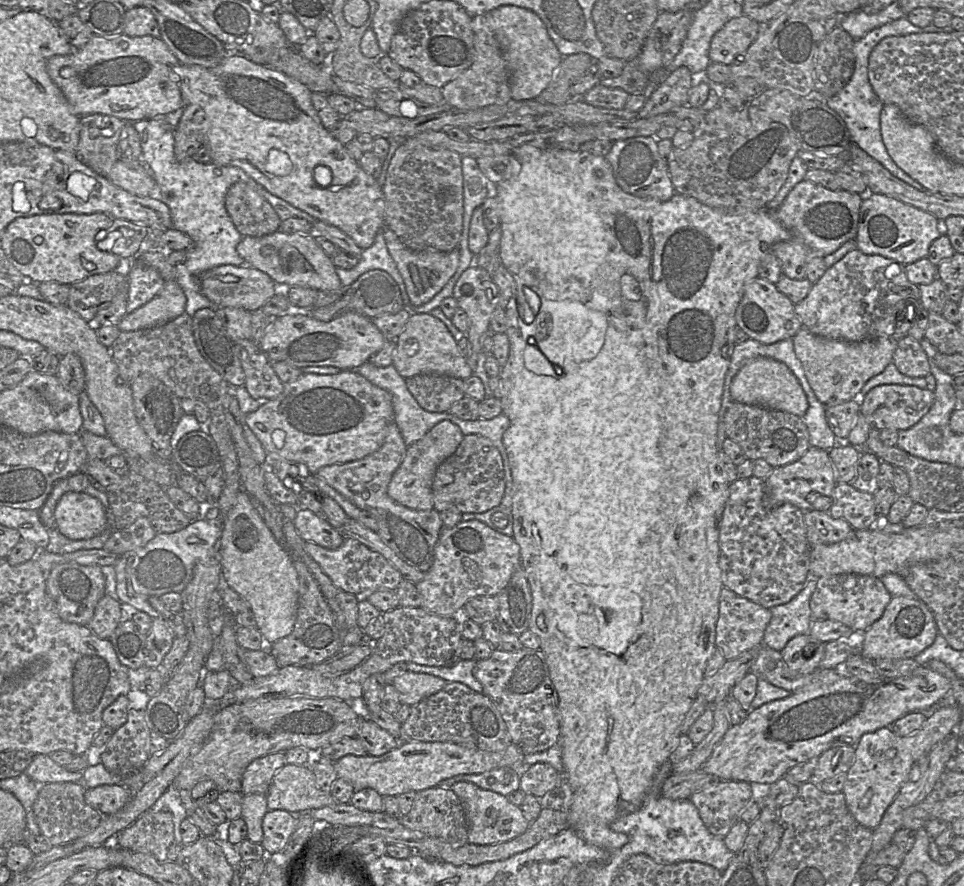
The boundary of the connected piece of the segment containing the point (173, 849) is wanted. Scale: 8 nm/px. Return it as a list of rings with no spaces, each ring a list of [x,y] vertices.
[[[146,810],[116,836],[117,847],[154,856],[161,862],[176,862],[183,845],[177,842],[173,815]]]

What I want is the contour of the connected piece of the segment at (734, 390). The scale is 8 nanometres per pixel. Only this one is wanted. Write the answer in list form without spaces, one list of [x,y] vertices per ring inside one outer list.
[[[757,357],[739,370],[731,384],[730,394],[734,402],[785,411],[801,418],[809,407],[807,396],[794,373],[784,363],[766,357]]]

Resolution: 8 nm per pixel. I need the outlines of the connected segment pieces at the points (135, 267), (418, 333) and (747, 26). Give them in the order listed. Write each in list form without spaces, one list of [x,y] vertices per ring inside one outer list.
[[[134,260],[126,283],[128,287],[127,314],[152,300],[163,288],[165,280],[159,272],[140,260]]]
[[[411,313],[403,331],[395,341],[392,361],[404,379],[419,374],[441,374],[465,380],[474,374],[447,326],[430,313]]]
[[[744,14],[731,19],[712,38],[709,51],[711,63],[732,65],[756,39],[759,25]]]

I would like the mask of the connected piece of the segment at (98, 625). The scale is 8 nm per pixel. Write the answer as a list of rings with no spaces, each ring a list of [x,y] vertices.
[[[105,594],[98,601],[93,617],[87,626],[99,638],[109,639],[123,619],[124,612],[121,602]]]

